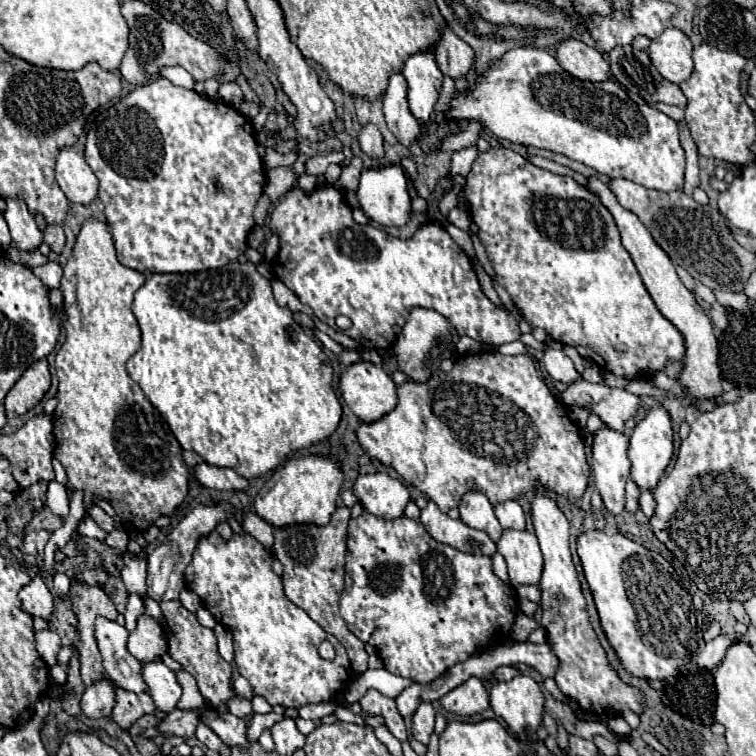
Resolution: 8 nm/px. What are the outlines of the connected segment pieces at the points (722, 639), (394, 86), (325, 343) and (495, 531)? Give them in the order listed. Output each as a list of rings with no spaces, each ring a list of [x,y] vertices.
[[[722,632],[696,654],[696,663],[699,667],[707,667],[708,670],[716,669],[721,663],[721,659],[725,657],[725,651],[732,642],[733,636],[728,636],[728,633]]]
[[[401,73],[391,75],[389,87],[383,95],[383,111],[387,119],[387,127],[397,137],[397,141],[405,147],[413,145],[419,135],[419,123],[409,111],[407,105],[407,83]]]
[[[316,329],[314,330],[314,334],[317,337],[317,340],[321,342],[321,345],[324,348],[331,350],[336,355],[340,354],[343,351],[343,349],[347,349],[347,347],[343,347],[342,345],[339,345],[339,343],[334,341],[324,332],[321,332]]]
[[[469,491],[459,503],[461,521],[473,529],[485,531],[493,541],[499,541],[503,529],[493,513],[493,505],[481,491]]]

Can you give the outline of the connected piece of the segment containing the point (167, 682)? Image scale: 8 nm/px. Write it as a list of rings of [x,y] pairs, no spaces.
[[[149,661],[141,665],[141,675],[147,685],[147,693],[155,701],[155,707],[163,713],[169,713],[177,707],[181,697],[181,685],[177,683],[175,671],[165,667],[161,661]]]

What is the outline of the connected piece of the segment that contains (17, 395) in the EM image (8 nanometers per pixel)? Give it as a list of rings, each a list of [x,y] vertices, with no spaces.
[[[39,359],[21,375],[21,379],[7,393],[5,397],[7,419],[13,419],[33,409],[49,391],[49,385],[51,385],[49,363],[47,359]]]

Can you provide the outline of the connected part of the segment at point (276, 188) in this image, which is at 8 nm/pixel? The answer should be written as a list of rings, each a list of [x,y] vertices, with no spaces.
[[[277,167],[277,169],[267,171],[265,195],[269,197],[269,201],[275,203],[279,197],[283,197],[291,189],[295,179],[297,177],[293,175],[293,169],[289,169],[289,167]]]

